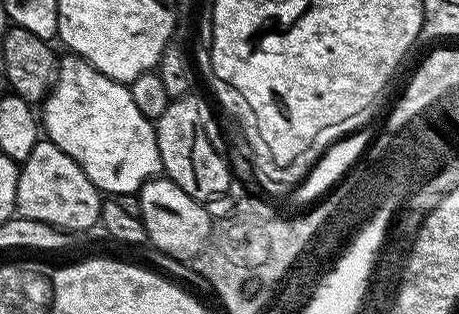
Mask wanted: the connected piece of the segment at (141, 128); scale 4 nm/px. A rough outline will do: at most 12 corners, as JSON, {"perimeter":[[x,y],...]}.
{"perimeter":[[59,58],[43,136],[101,194],[161,172],[128,85]]}

